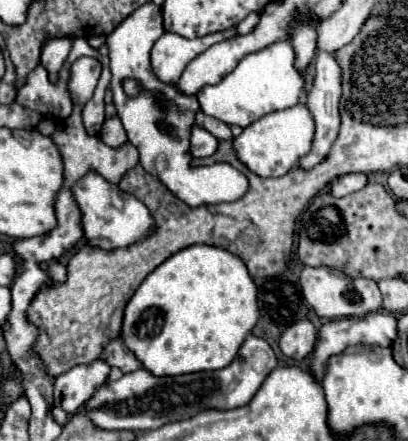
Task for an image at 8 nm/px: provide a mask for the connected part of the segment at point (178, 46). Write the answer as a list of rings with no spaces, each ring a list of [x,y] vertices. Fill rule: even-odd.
[[[235,28],[223,30],[223,32],[215,32],[215,34],[207,34],[201,38],[183,38],[179,34],[173,32],[165,32],[153,46],[151,50],[151,68],[155,72],[155,76],[165,82],[165,84],[177,84],[185,66],[199,56],[201,52],[205,52],[209,46],[221,42],[221,40],[229,40],[237,36]]]

